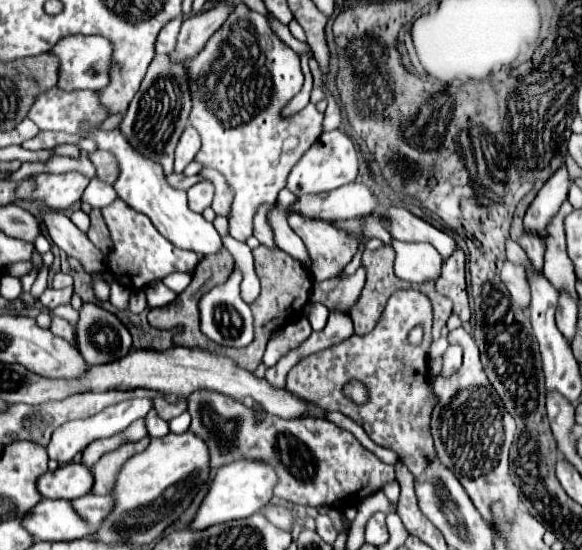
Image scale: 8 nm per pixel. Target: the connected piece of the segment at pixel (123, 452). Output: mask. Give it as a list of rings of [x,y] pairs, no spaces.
[[[141,439],[141,441],[137,441],[137,443],[127,443],[127,445],[119,447],[117,451],[105,453],[93,467],[89,467],[89,471],[93,473],[91,493],[95,493],[95,495],[105,495],[105,493],[109,493],[111,487],[113,487],[115,475],[117,475],[117,471],[121,469],[123,461],[127,461],[127,457],[143,451],[147,445],[149,445],[149,439]]]

